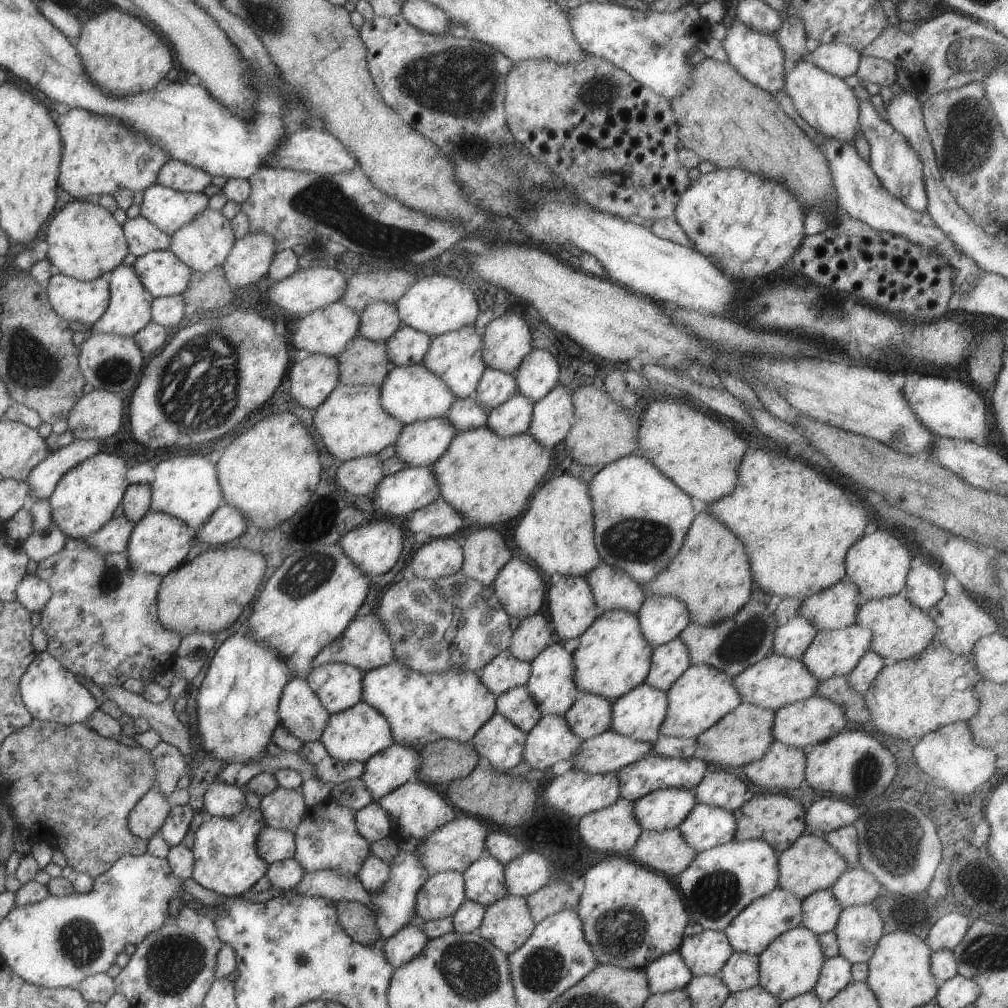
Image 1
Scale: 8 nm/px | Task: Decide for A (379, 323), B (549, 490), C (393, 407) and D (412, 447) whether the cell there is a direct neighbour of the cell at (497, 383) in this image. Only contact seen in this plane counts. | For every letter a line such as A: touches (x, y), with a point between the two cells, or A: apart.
A: apart
B: apart
C: apart
D: apart

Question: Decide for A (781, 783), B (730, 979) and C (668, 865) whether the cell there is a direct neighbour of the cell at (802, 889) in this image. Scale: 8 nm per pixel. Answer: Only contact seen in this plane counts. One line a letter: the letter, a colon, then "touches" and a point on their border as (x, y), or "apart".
A: apart
B: apart
C: apart

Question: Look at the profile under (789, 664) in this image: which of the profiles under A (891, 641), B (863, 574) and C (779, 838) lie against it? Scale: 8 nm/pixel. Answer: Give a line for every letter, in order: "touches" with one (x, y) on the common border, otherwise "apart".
A: apart
B: apart
C: apart

